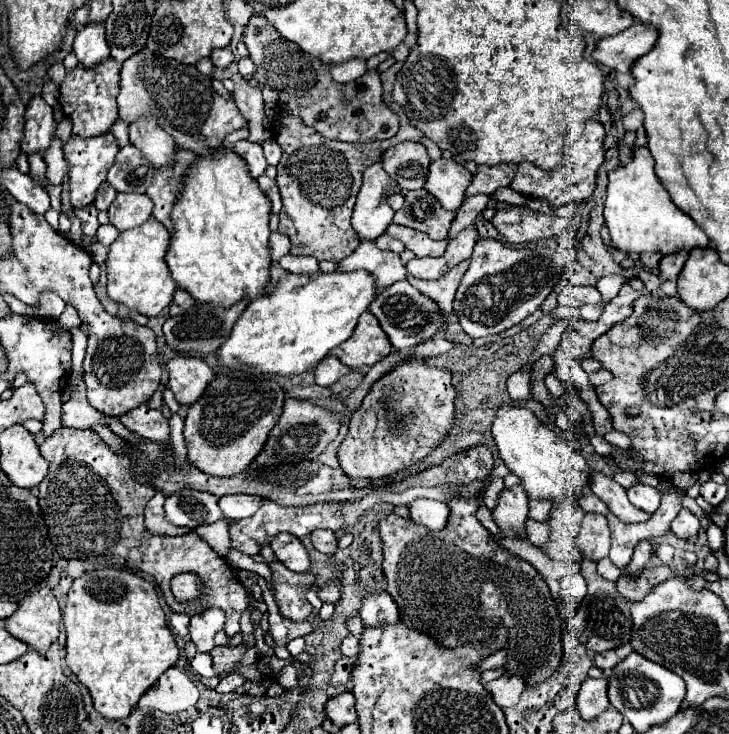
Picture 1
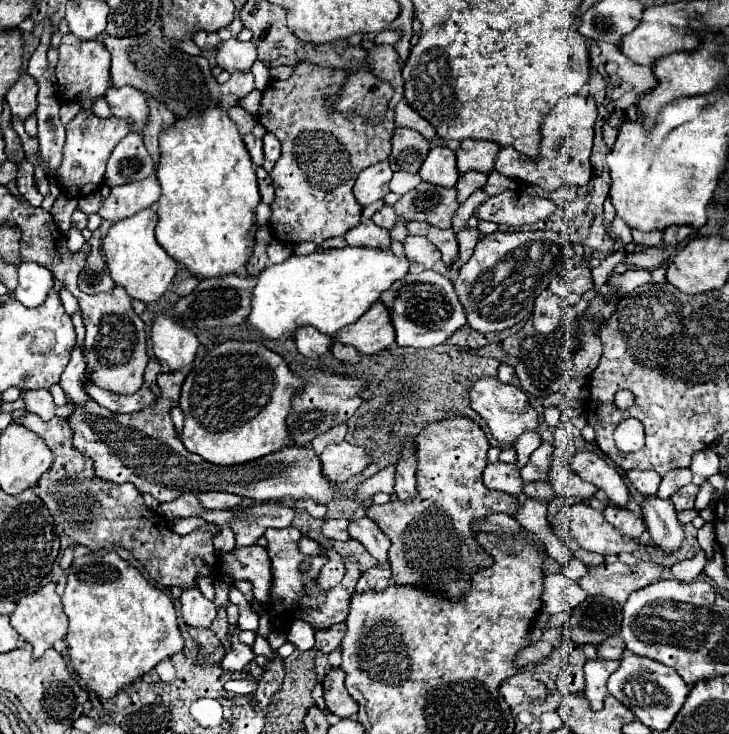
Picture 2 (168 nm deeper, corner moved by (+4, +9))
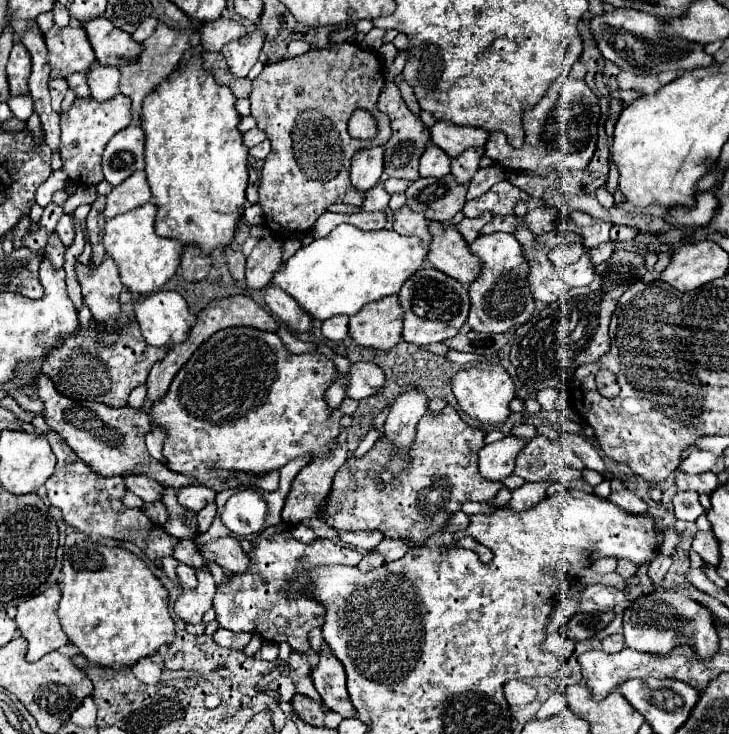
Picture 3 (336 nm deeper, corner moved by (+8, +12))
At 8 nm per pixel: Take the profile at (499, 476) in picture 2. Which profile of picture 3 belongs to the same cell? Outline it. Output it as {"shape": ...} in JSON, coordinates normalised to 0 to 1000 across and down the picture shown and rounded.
{"shape":[[[694,594],[686,602],[667,605],[656,619],[658,621],[656,632],[658,632],[661,649],[669,654],[680,654],[680,657],[700,649],[705,640],[708,624],[722,605],[724,605],[724,599],[708,597],[708,594]]]}

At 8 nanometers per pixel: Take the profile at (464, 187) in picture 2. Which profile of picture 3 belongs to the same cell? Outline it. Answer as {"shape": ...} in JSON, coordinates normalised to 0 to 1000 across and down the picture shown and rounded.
{"shape":[[[642,202],[631,213],[620,215],[620,237],[626,240],[628,248],[642,248],[656,232],[658,215],[664,213],[664,202]]]}

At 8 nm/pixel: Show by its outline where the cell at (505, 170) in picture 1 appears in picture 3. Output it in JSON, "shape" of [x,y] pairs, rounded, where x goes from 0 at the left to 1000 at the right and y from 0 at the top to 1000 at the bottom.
{"shape":[[[601,163],[590,174],[593,193],[604,199],[617,215],[626,215],[642,202],[661,202],[669,191],[669,180],[647,172],[626,172],[615,163]]]}

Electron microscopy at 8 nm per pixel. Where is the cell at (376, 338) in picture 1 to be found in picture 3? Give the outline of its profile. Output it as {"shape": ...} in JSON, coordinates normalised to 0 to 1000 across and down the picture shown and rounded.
{"shape":[[[529,403],[527,409],[502,414],[488,431],[483,431],[477,452],[480,452],[480,460],[494,471],[532,477],[532,474],[540,474],[551,463],[551,436],[554,436],[554,422],[549,417],[546,403]]]}

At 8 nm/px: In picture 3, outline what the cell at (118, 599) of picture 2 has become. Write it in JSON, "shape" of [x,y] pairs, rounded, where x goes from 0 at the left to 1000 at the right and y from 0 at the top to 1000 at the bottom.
{"shape":[[[99,744],[91,749],[85,779],[88,798],[80,842],[96,875],[107,880],[123,902],[137,907],[181,907],[187,899],[211,891],[222,877],[233,877],[239,872],[239,847],[230,834],[230,804],[192,757],[170,747]]]}

